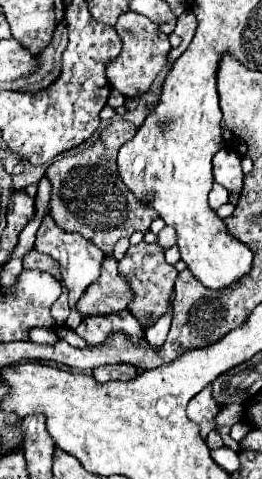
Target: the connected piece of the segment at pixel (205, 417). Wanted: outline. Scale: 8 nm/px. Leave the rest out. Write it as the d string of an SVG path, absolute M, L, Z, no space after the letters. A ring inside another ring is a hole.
M212 385L204 387L196 397L190 399L188 403L188 417L200 427L200 435L206 439L208 433L216 427L216 415L220 413L222 405L218 405L212 397Z

